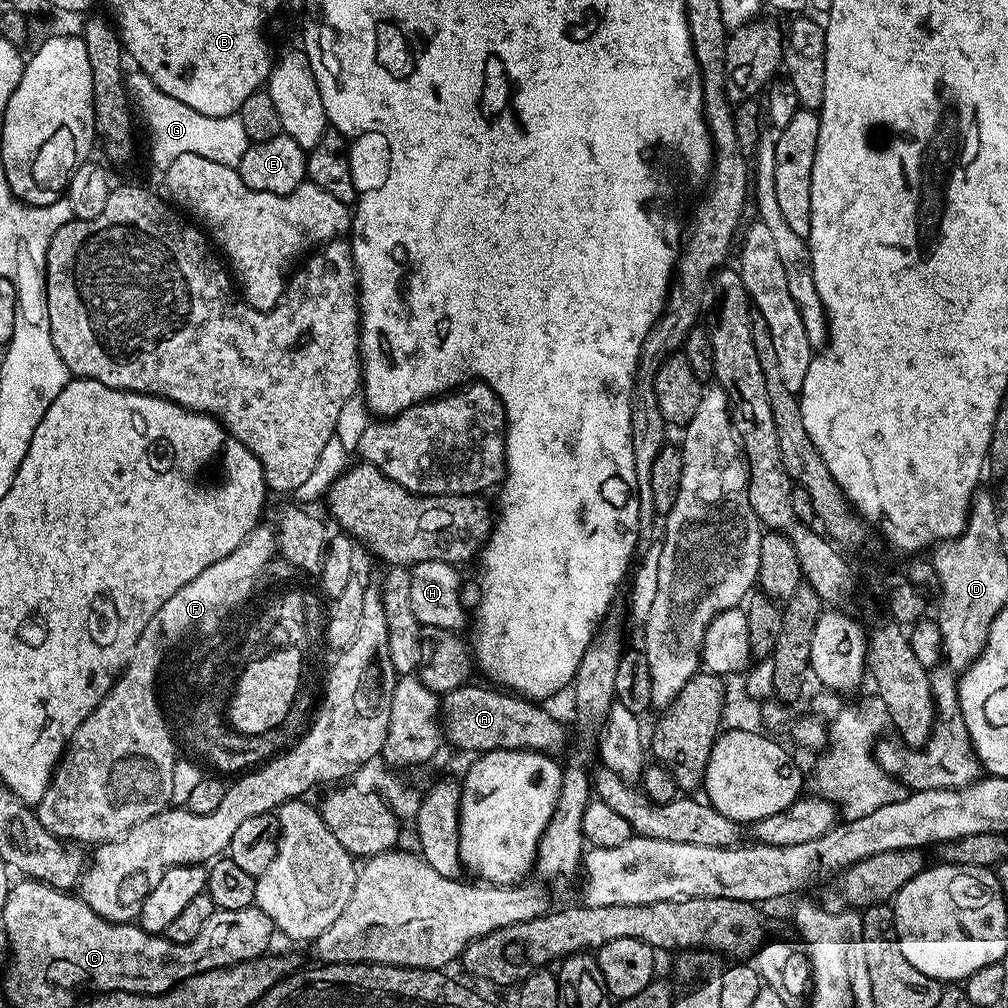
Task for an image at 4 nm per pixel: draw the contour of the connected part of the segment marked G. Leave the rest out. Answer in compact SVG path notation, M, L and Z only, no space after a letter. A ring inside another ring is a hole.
M133 67L125 71L124 86L135 111L139 115L141 112L148 123L148 134L152 138L152 160L157 164L157 169L168 168L170 162L182 154L202 154L202 158L210 158L210 162L222 162L222 166L231 168L236 168L242 162L242 154L246 154L250 141L239 115L198 114L198 110L190 110L190 106L178 102L178 98L170 98L170 94L158 90L158 86L154 86L152 79L141 68Z

